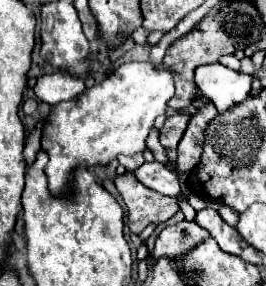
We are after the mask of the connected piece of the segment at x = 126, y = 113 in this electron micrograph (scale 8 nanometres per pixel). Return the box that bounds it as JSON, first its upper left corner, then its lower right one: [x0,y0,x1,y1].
[42,62,174,192]

